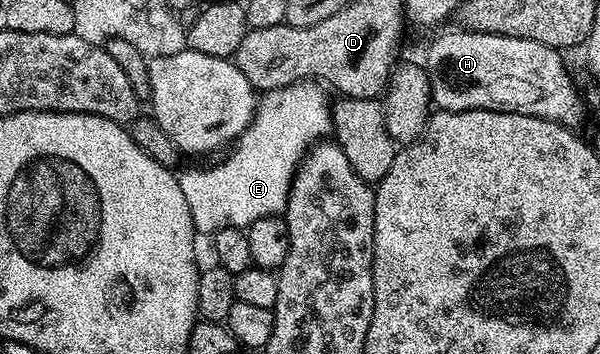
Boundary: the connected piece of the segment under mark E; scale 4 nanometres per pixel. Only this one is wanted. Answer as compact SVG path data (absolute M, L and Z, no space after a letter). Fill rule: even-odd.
M310 79L267 92L257 102L250 125L233 146L234 154L223 165L177 174L180 191L188 199L188 211L192 211L192 223L199 234L210 235L224 227L246 229L256 219L285 214L290 184L302 156L332 129L332 105L329 100L326 102L325 92L321 84Z

